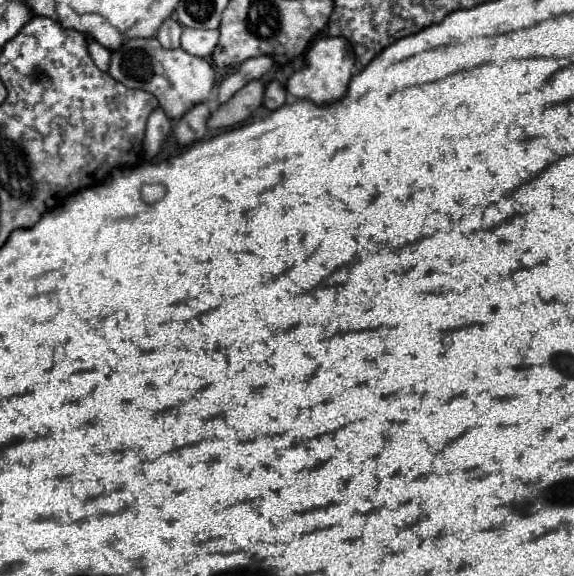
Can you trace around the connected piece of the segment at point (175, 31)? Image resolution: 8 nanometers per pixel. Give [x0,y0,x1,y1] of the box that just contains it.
[156,19,182,49]

